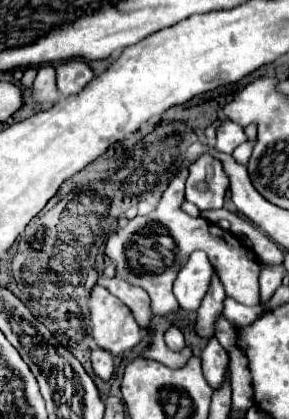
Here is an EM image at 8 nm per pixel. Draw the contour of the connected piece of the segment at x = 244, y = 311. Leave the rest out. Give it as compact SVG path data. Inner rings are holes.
M225 298L225 308L223 308L223 314L225 318L235 326L247 326L251 322L255 322L255 318L259 318L263 314L263 308L261 306L255 306L255 308L247 308L239 302L235 302L233 298Z

